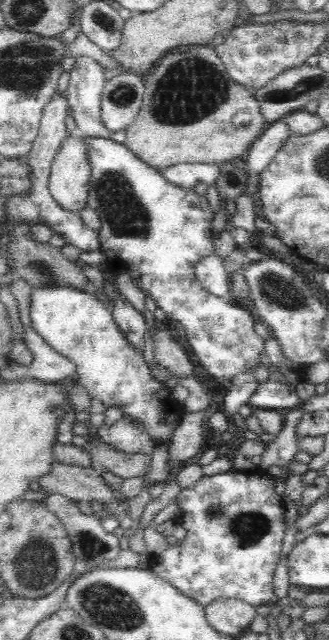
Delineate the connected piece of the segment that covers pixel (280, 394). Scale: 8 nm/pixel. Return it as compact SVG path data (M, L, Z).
M273 381L260 384L249 401L252 408L258 407L270 410L282 410L282 408L292 410L292 408L296 409L302 404L294 386Z

